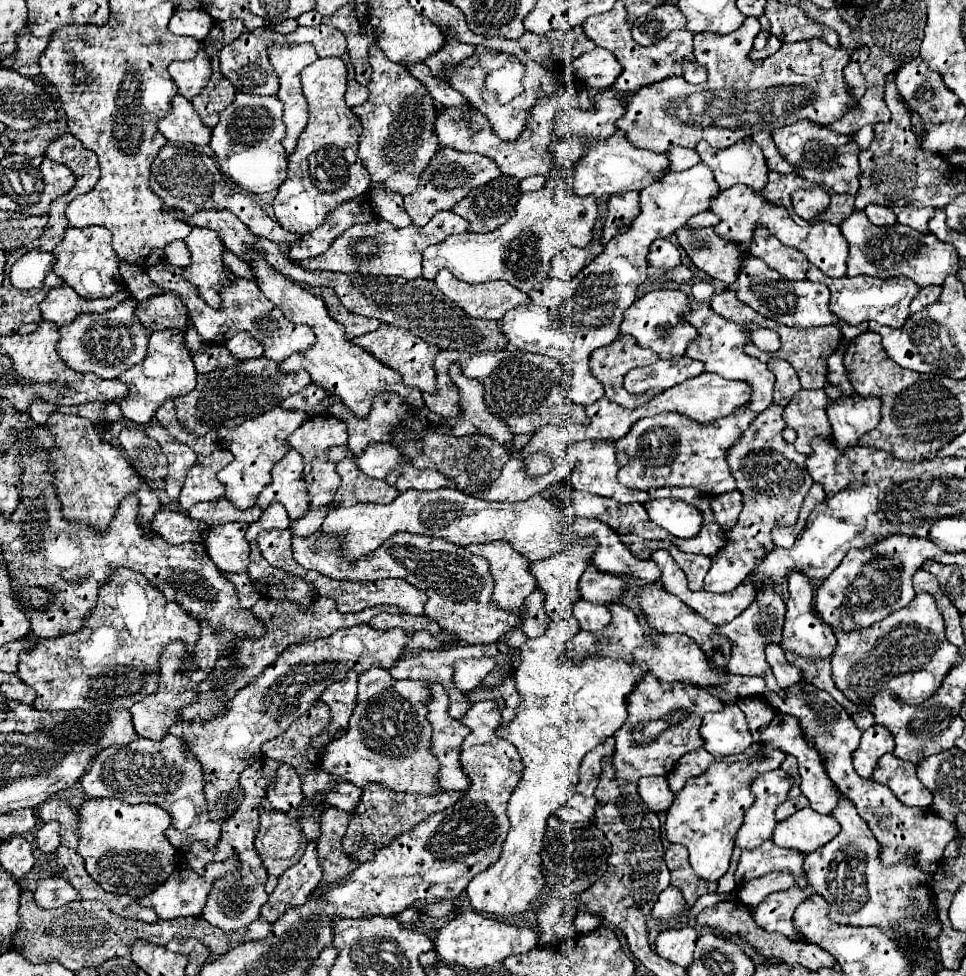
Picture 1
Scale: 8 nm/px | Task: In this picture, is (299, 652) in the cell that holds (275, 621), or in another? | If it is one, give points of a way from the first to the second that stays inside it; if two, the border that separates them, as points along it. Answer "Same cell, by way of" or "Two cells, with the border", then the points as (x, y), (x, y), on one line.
Two cells, with the border (253, 681), (259, 677), (259, 674), (264, 672), (268, 665), (273, 665), (278, 655), (290, 645), (302, 641), (329, 637), (338, 629), (348, 628)

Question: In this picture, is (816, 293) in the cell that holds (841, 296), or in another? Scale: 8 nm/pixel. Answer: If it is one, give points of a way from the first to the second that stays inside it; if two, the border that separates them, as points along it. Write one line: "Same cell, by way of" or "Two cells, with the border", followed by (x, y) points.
Two cells, with the border (806, 279), (828, 286), (831, 293), (829, 302), (830, 313), (835, 315), (840, 321), (843, 321), (843, 324), (861, 325), (867, 322)

